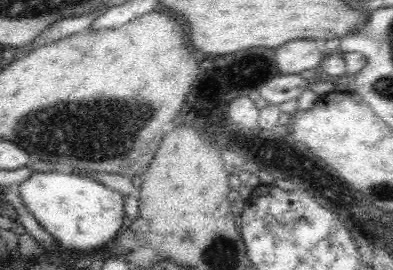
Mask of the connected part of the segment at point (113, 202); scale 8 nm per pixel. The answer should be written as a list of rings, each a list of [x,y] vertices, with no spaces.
[[[57,168],[34,172],[19,185],[19,194],[44,231],[67,249],[94,250],[104,246],[127,224],[124,197],[88,173]]]

